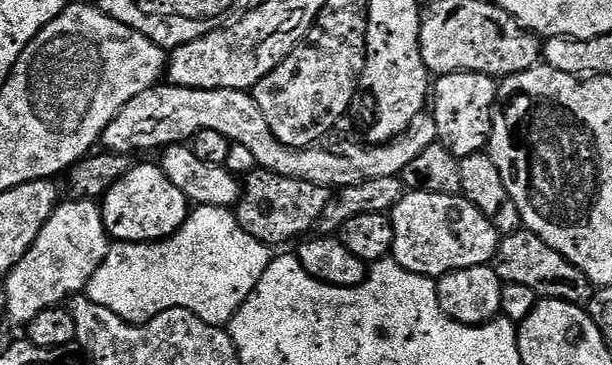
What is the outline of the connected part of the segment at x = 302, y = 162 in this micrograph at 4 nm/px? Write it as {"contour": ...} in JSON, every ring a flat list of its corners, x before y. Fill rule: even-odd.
{"contour":[[160,82,154,88,145,90,145,94,137,94,133,102,120,110,117,118,105,126,101,144,108,152,134,154,147,152,150,148,162,150,171,144,187,144,201,130,217,130,217,134,225,134,232,144,247,147,262,171,301,182,313,182,313,186,328,190,373,182,373,178,402,177,405,166,409,166,417,154,439,138,434,119,424,114,390,144,368,146,363,142,358,144,347,136,331,134,307,148,290,148,276,138,273,130,269,130,269,122,265,122,265,114,261,114,250,91,237,88,178,88,176,84]]}

